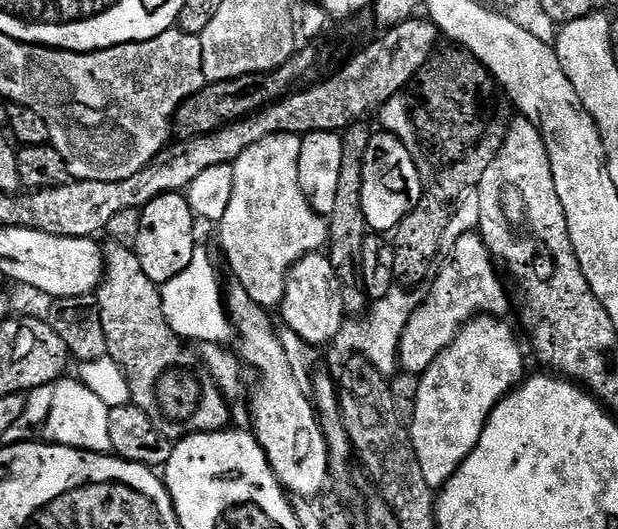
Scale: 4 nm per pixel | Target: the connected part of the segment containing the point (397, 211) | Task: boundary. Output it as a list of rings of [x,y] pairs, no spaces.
[[[378,131],[373,134],[368,143],[368,151],[364,155],[364,219],[375,234],[386,235],[394,231],[399,223],[418,206],[418,200],[422,198],[424,192],[424,180],[419,162],[413,153],[410,153],[405,143],[400,137],[394,136],[393,133]]]

